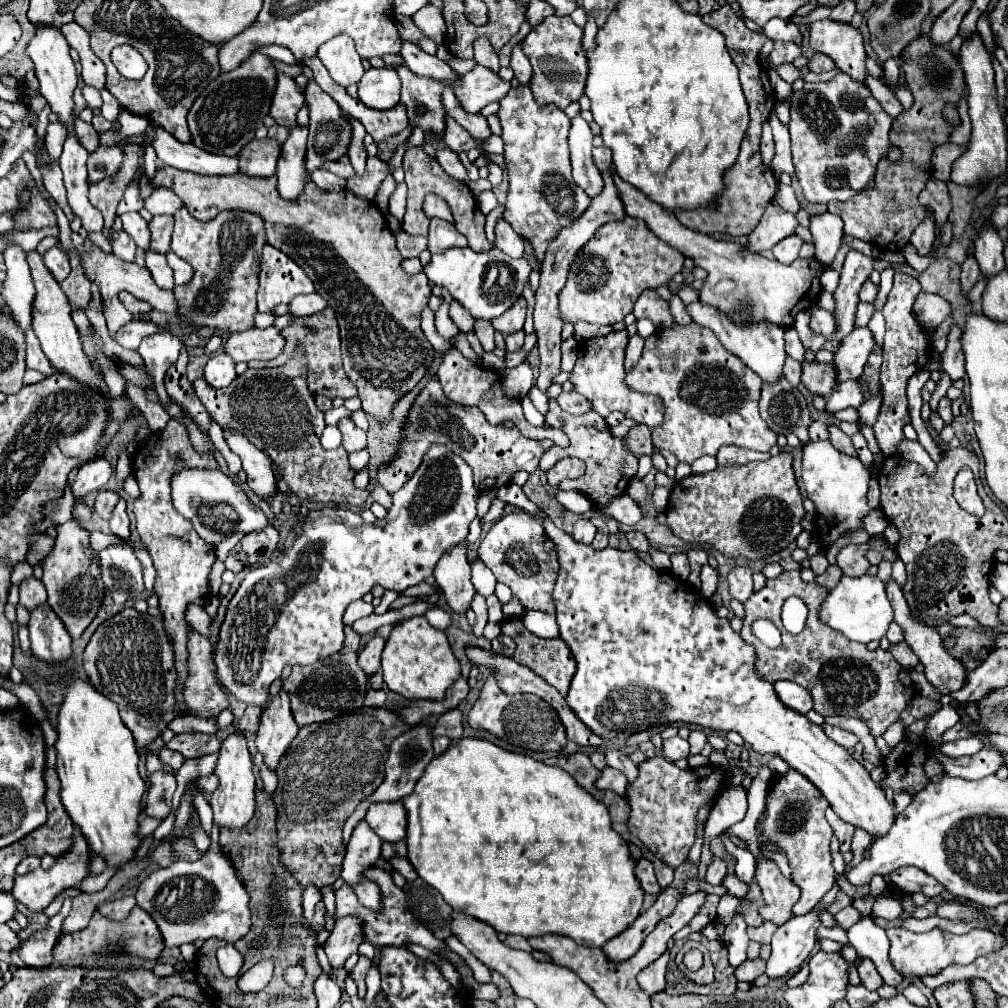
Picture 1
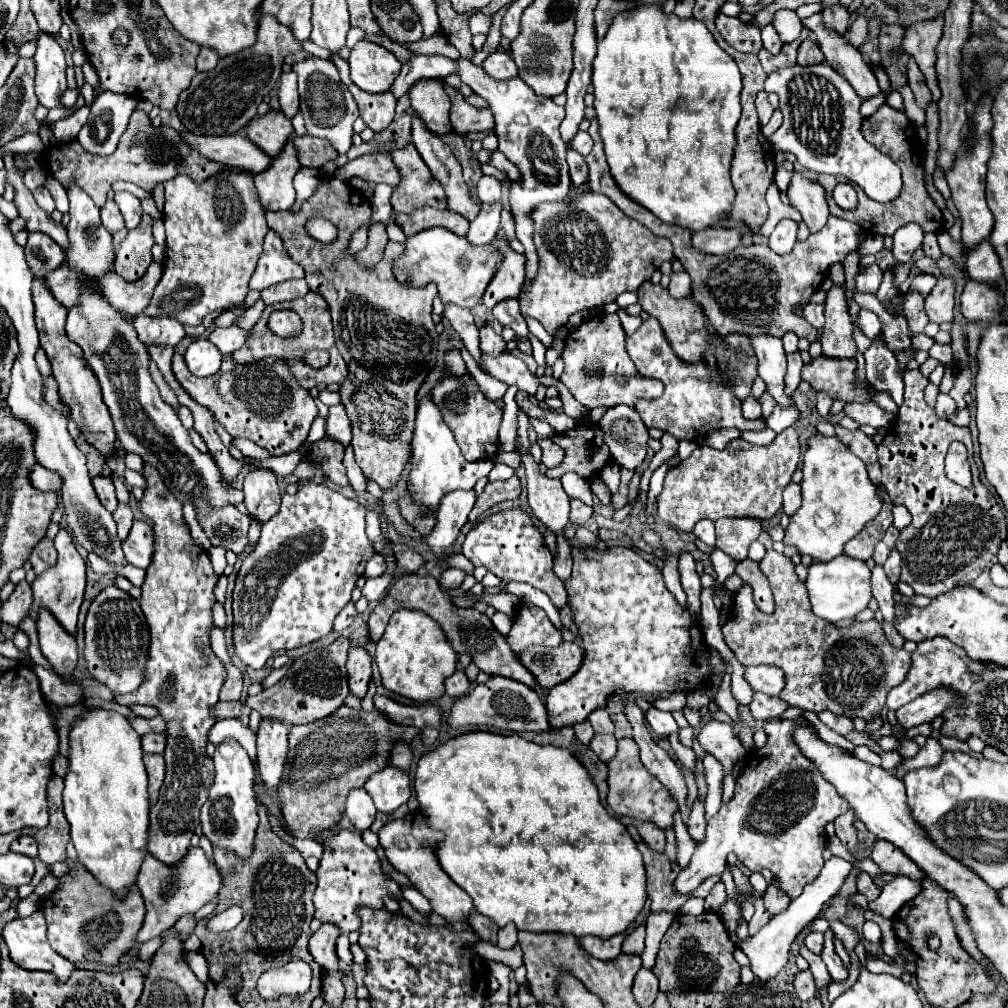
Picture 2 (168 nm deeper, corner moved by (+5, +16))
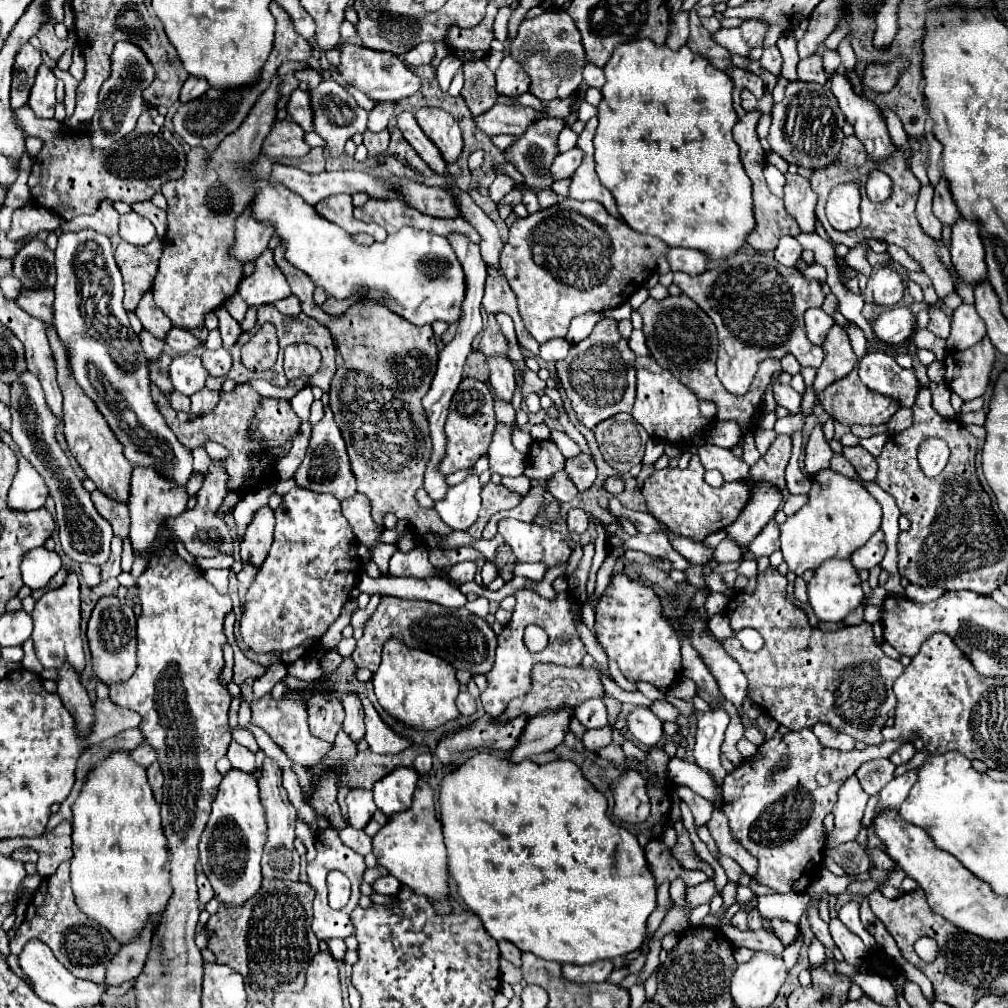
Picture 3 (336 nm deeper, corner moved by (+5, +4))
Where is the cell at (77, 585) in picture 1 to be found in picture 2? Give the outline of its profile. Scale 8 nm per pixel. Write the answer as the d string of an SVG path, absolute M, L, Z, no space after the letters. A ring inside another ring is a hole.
M60 530L56 540L54 540L54 544L56 544L56 550L58 550L58 564L54 568L46 570L42 576L38 576L32 582L34 602L30 606L30 618L36 622L38 620L38 612L42 608L46 608L66 632L76 636L78 608L82 604L82 596L84 596L84 588L86 588L86 564L84 564L82 556L78 554L76 544L74 544L74 540L72 540L68 530Z

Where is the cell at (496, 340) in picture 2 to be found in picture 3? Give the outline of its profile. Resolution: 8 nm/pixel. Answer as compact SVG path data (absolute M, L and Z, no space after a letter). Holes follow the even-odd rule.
M488 356L488 370L490 370L490 384L496 390L496 396L510 402L514 396L514 366L506 356Z

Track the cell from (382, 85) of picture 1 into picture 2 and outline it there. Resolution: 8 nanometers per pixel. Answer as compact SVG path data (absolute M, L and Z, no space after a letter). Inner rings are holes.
M360 40L352 50L350 50L350 76L354 80L354 84L366 92L388 92L390 84L396 80L402 64L398 62L398 58L370 42L370 40Z

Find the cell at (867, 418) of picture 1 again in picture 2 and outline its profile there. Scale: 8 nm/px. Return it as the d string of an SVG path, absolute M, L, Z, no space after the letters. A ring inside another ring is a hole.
M874 340L870 348L864 352L866 358L866 380L876 390L892 390L892 398L900 407L904 401L904 380L898 360L892 350L888 350L882 342Z

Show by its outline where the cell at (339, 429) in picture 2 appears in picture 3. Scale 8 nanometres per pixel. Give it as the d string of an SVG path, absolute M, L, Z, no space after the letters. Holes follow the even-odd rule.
M324 408L324 418L318 424L314 424L314 428L312 428L312 440L310 440L306 458L300 464L300 468L296 470L294 480L296 480L296 486L300 486L300 488L320 492L320 494L332 494L338 500L344 500L344 498L350 498L356 494L356 480L354 480L354 472L350 468L346 444L342 440L342 432L336 426L330 408Z

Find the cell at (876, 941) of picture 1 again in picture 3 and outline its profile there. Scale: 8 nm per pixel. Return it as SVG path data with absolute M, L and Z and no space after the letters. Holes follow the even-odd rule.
M848 902L840 912L838 912L838 918L844 922L844 926L846 928L850 928L850 932L854 932L854 934L858 934L860 938L862 938L862 942L864 942L864 946L870 950L870 948L876 948L876 940L874 940L874 936L862 926L862 922L860 922L860 904L858 902Z

